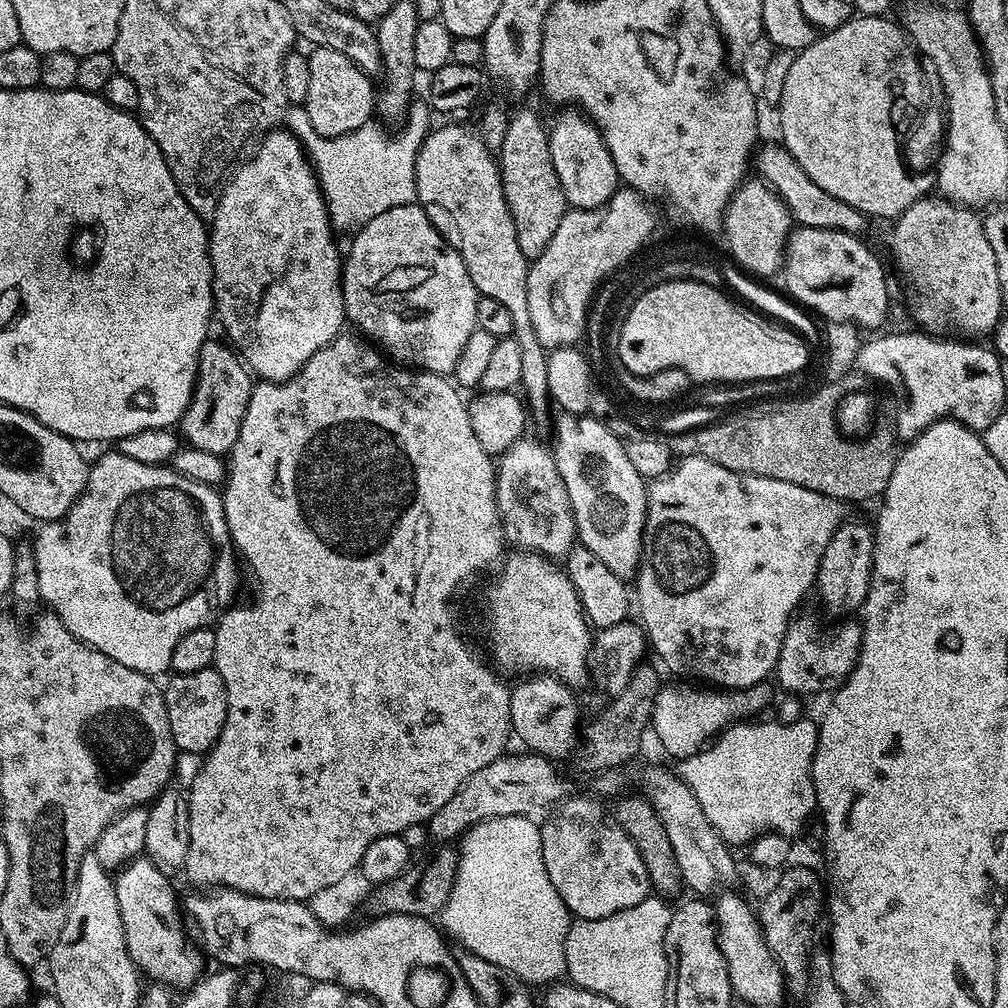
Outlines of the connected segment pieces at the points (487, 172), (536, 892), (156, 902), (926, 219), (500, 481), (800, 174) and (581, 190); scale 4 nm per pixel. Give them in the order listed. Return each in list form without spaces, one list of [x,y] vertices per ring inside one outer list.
[[[444,124],[433,127],[428,137],[418,150],[418,158],[414,166],[414,182],[416,183],[416,200],[421,205],[433,204],[441,208],[452,219],[456,227],[456,236],[460,257],[466,262],[466,274],[470,274],[470,282],[474,282],[480,296],[489,296],[506,306],[513,318],[511,339],[518,342],[522,353],[522,378],[520,388],[526,408],[533,417],[544,416],[550,409],[548,387],[550,378],[546,375],[546,362],[549,349],[538,342],[538,334],[534,334],[534,326],[530,322],[530,298],[528,297],[528,266],[529,260],[522,254],[518,246],[518,234],[514,230],[514,218],[510,214],[510,206],[504,197],[504,187],[500,177],[500,166],[494,152],[488,149],[481,140],[479,131],[467,128],[464,124]]]
[[[528,816],[494,817],[474,824],[464,832],[458,844],[456,877],[442,913],[443,920],[443,931],[449,937],[452,935],[460,940],[461,949],[510,970],[529,986],[547,986],[565,975],[564,939],[568,933],[570,913],[558,890],[554,890],[550,874],[546,874],[546,862],[542,862],[540,824],[537,821]]]
[[[137,858],[124,865],[114,876],[118,894],[118,914],[122,914],[126,946],[137,969],[147,979],[149,976],[149,981],[165,985],[172,990],[188,990],[200,980],[205,971],[206,956],[193,941],[192,945],[182,932],[184,920],[182,916],[178,916],[180,908],[178,900],[176,904],[176,892],[168,880],[171,879],[147,858]]]
[[[925,198],[914,202],[914,206],[910,206],[902,215],[895,217],[892,228],[892,252],[896,255],[898,263],[904,267],[904,272],[908,275],[908,284],[912,287],[912,312],[916,315],[916,320],[921,329],[936,330],[932,328],[948,327],[952,334],[959,334],[964,338],[984,338],[987,334],[995,333],[996,325],[1002,319],[1002,309],[1005,307],[1002,302],[1002,294],[1000,293],[1000,283],[998,282],[998,262],[994,262],[994,250],[990,250],[990,242],[986,242],[986,234],[984,233],[983,219],[973,209],[964,207],[963,204],[953,204],[951,200],[943,198]]]
[[[521,438],[517,444],[510,446],[510,450],[506,450],[496,464],[496,501],[504,527],[504,539],[516,550],[538,552],[549,558],[564,558],[578,540],[566,482],[562,482],[555,455],[549,449],[547,452],[538,441],[528,439]]]
[[[783,143],[768,144],[759,149],[754,156],[754,168],[758,171],[759,179],[772,187],[772,191],[777,192],[782,198],[782,202],[788,208],[793,221],[802,228],[817,228],[818,230],[838,230],[851,236],[860,236],[863,228],[870,224],[869,217],[864,213],[852,208],[850,202],[842,202],[842,198],[834,198],[834,194],[826,194],[822,186],[818,186],[794,162],[794,158],[786,149]]]
[[[564,110],[560,117],[548,128],[548,145],[550,158],[554,158],[554,174],[558,174],[558,182],[562,182],[562,194],[572,208],[597,208],[606,203],[618,190],[621,183],[618,170],[614,166],[614,158],[610,158],[610,150],[606,146],[599,128],[579,110]]]

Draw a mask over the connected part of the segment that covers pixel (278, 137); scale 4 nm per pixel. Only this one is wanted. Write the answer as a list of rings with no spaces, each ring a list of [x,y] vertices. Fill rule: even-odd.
[[[273,130],[260,141],[251,156],[252,160],[245,159],[231,173],[230,179],[223,185],[220,201],[216,203],[216,212],[210,217],[208,257],[212,263],[212,299],[215,315],[218,320],[220,316],[220,324],[224,327],[225,334],[229,336],[227,339],[240,359],[261,381],[281,384],[283,380],[289,380],[294,374],[298,374],[298,370],[302,370],[302,366],[306,366],[306,362],[310,362],[310,358],[314,358],[314,354],[318,354],[318,350],[322,350],[337,336],[341,335],[343,328],[340,327],[345,327],[344,295],[340,285],[342,252],[336,249],[336,240],[332,237],[334,235],[332,219],[328,216],[328,207],[324,202],[324,195],[320,193],[320,183],[316,180],[312,161],[308,159],[308,154],[305,152],[300,139],[293,132]]]

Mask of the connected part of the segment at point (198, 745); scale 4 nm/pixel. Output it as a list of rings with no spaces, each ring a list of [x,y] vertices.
[[[215,667],[198,670],[198,674],[173,675],[171,679],[164,688],[164,701],[177,749],[206,754],[218,742],[226,722],[226,686]]]

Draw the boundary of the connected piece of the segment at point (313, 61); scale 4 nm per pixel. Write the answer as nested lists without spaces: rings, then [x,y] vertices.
[[[313,47],[311,49],[308,61],[310,62],[310,90],[306,90],[306,98],[303,107],[310,118],[310,126],[318,130],[318,134],[323,136],[341,136],[347,132],[353,132],[369,123],[374,116],[374,88],[372,92],[373,81],[346,54],[338,54],[338,50],[329,48]]]

